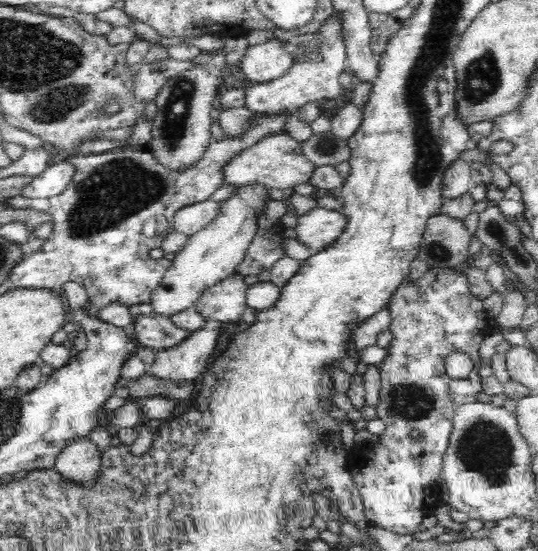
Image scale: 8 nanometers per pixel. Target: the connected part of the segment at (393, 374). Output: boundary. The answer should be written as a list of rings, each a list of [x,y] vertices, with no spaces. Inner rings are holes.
[[[429,266],[420,279],[402,280],[392,295],[385,307],[392,318],[389,328],[392,341],[387,347],[386,357],[377,365],[380,373],[380,393],[375,405],[377,418],[386,423],[386,429],[377,435],[374,444],[354,446],[354,451],[347,451],[347,458],[351,478],[356,484],[365,517],[370,524],[396,535],[410,535],[415,534],[422,520],[433,513],[435,505],[426,507],[423,502],[426,501],[428,487],[440,481],[442,454],[449,442],[454,410],[459,405],[475,402],[477,394],[482,392],[483,378],[479,374],[481,358],[478,349],[484,339],[489,317],[483,299],[470,292],[466,274],[456,269]],[[452,352],[470,356],[474,365],[468,377],[452,379],[446,373],[444,363]],[[412,431],[417,431],[418,440],[412,438]]]

